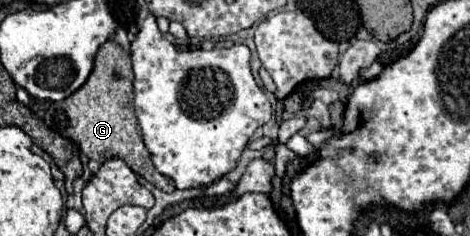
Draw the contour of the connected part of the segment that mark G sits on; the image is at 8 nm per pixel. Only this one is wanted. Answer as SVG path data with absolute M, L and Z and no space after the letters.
M107 40L105 44L101 44L101 48L97 50L97 56L95 56L93 72L89 74L87 82L77 92L73 92L69 98L51 104L49 110L45 112L45 124L57 134L61 132L63 138L73 140L89 160L105 162L105 160L117 156L117 158L125 160L127 166L135 174L143 176L147 182L155 184L157 188L161 188L165 192L175 190L173 180L155 170L155 166L149 158L149 152L143 146L141 128L139 128L135 108L133 108L131 58L129 58L129 54L125 54L125 50L117 42Z

